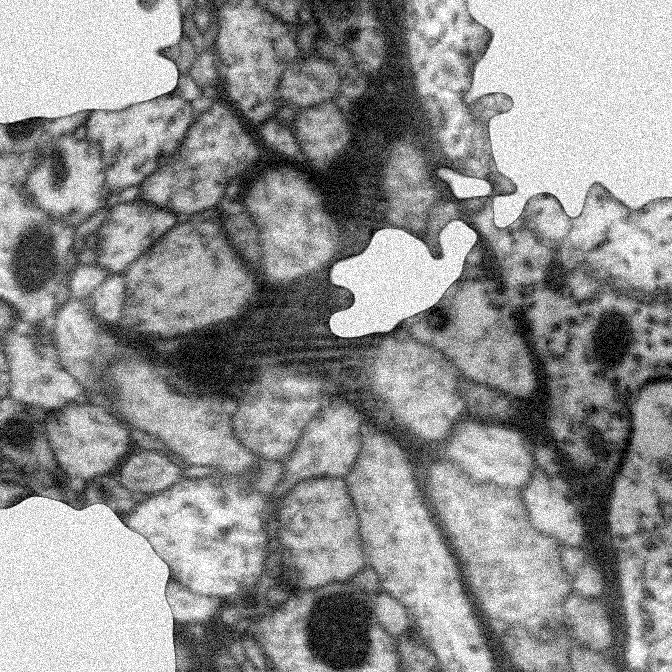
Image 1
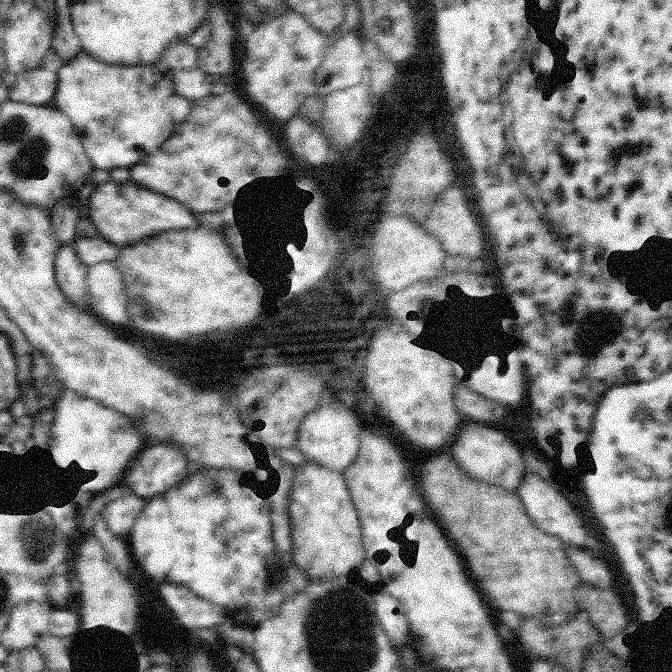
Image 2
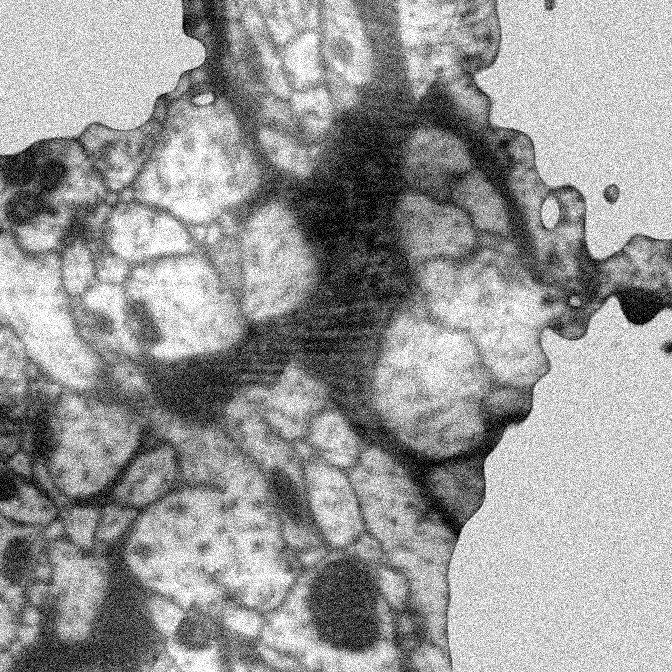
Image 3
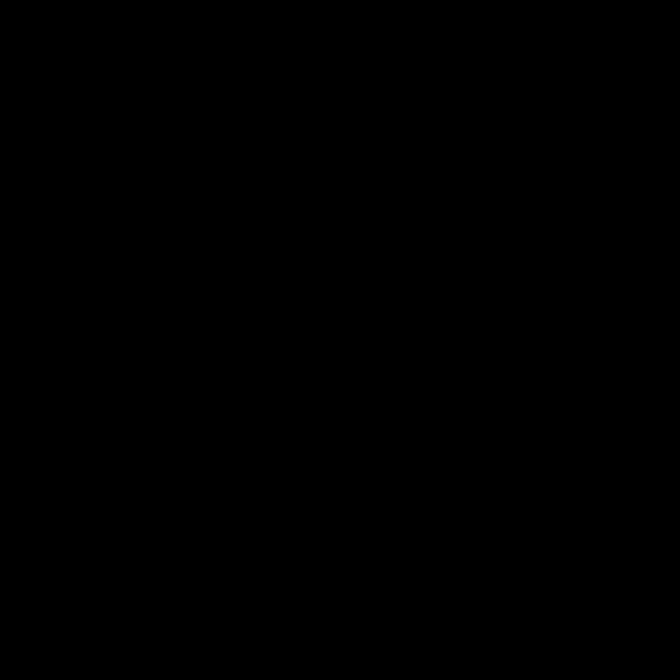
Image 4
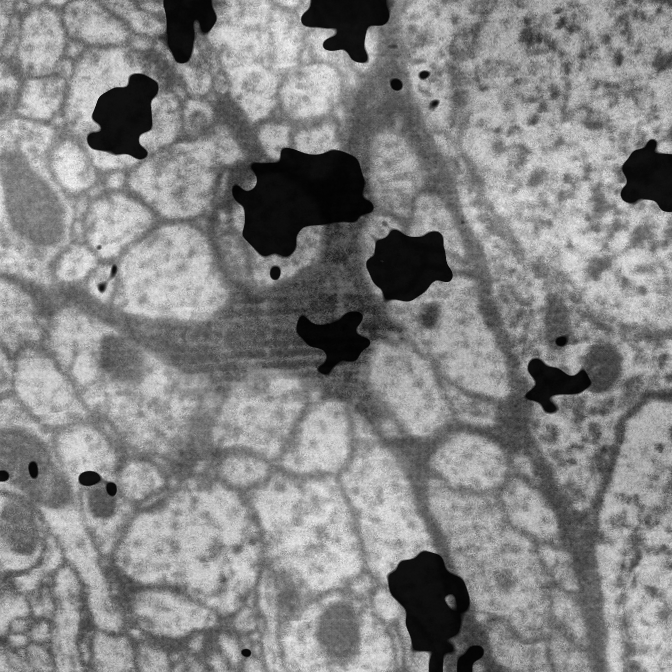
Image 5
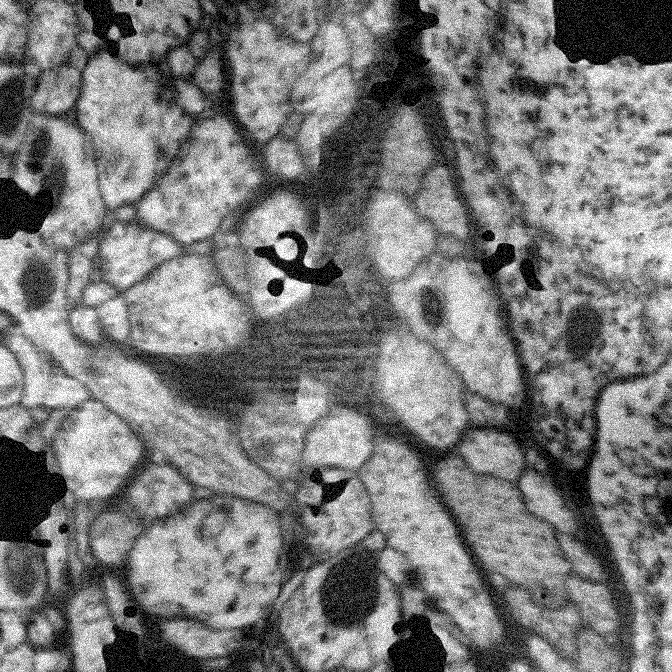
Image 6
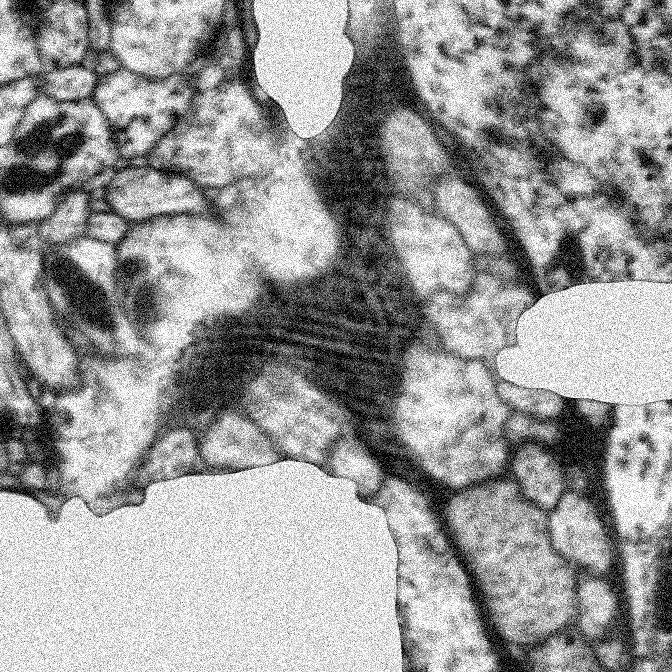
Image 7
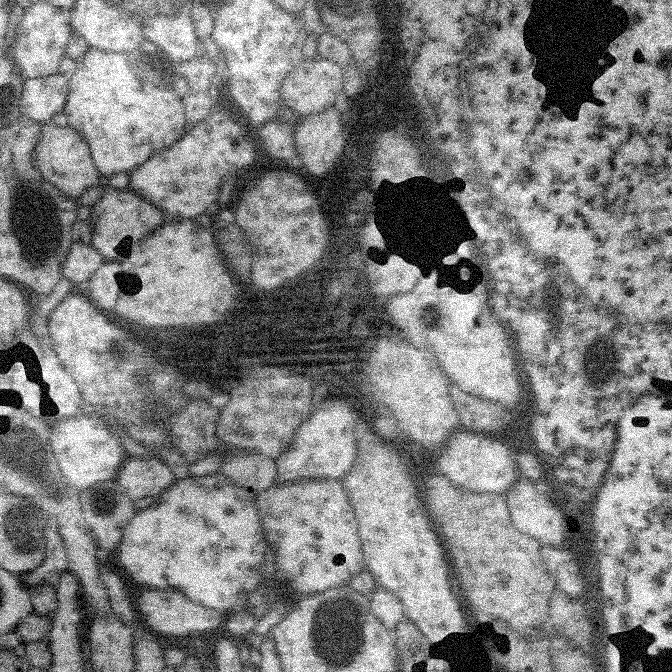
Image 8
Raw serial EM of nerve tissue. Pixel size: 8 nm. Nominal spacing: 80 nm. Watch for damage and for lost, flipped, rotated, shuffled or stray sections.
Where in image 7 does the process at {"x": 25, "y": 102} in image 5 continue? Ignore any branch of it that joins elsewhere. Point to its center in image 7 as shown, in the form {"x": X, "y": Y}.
{"x": 73, "y": 85}

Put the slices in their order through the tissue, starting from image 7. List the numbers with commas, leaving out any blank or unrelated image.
7, 3, 2, 6, 1, 8, 5

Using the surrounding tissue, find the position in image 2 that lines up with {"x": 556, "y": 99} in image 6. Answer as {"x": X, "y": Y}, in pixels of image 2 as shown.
{"x": 578, "y": 86}

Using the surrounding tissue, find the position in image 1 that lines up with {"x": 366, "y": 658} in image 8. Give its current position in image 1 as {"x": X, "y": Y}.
{"x": 368, "y": 660}

